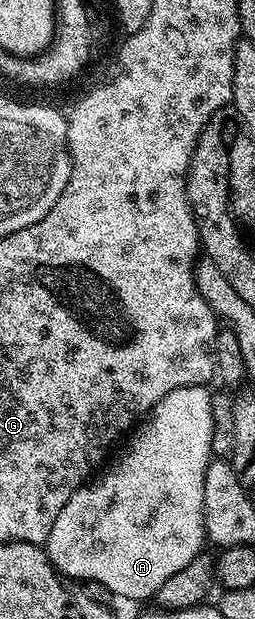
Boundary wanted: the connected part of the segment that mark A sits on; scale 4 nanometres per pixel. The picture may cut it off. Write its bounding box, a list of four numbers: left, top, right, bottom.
[47,386,213,599]

